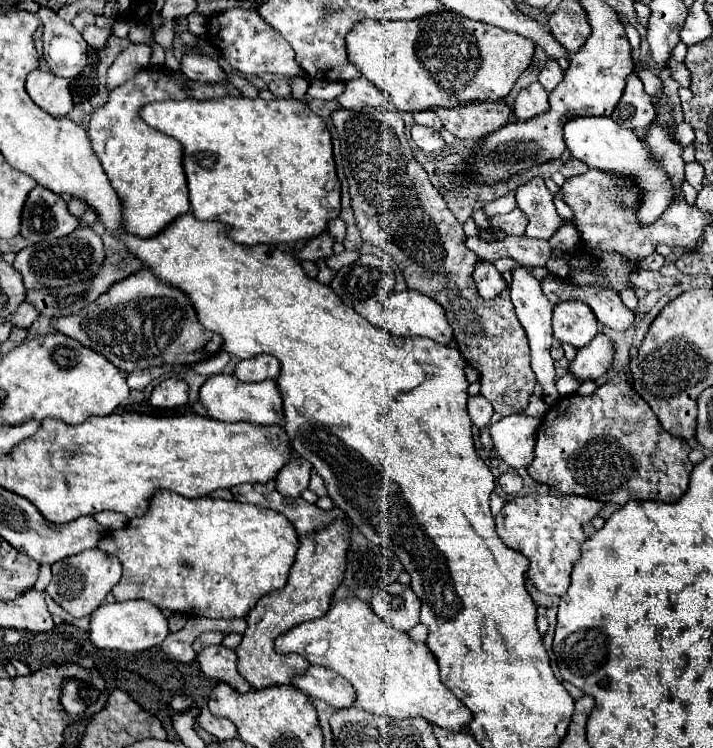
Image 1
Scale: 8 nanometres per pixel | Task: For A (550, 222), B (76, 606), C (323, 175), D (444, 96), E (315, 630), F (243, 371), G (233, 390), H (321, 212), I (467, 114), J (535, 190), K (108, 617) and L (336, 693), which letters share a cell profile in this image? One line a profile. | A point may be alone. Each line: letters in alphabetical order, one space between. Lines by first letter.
A J
B
C H
D
E
F
G
I
K
L

